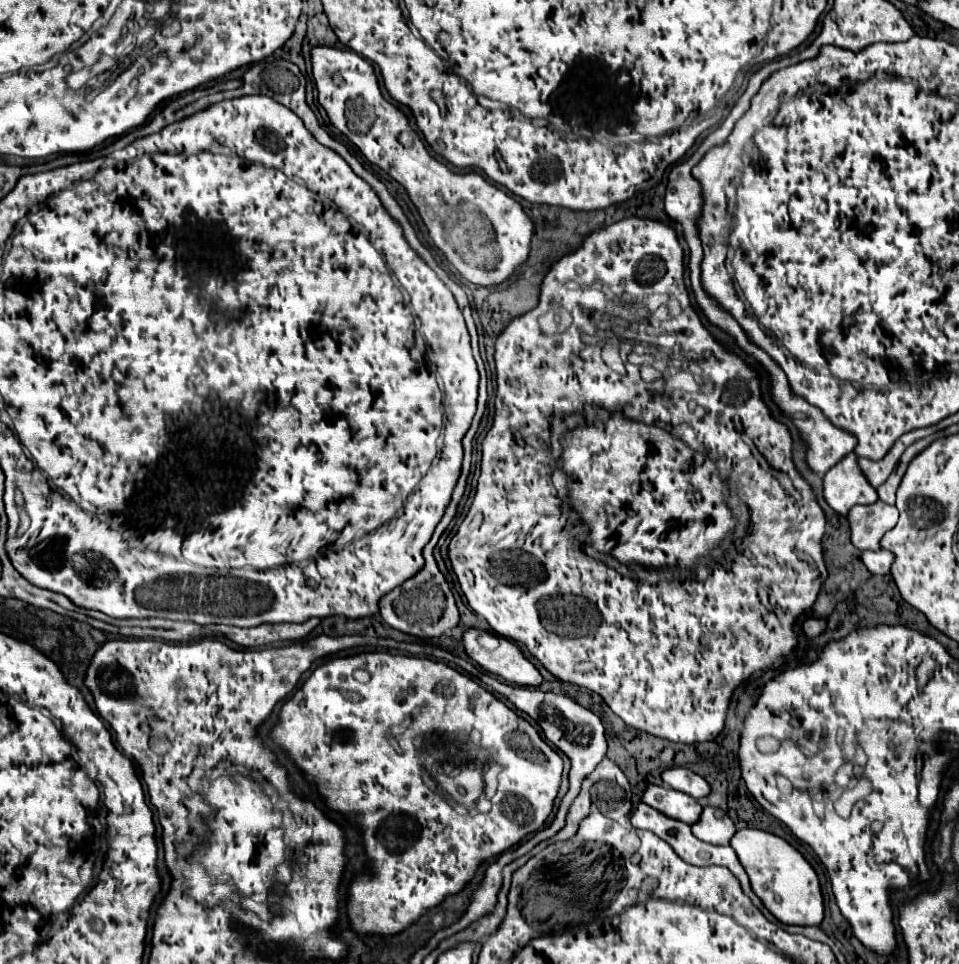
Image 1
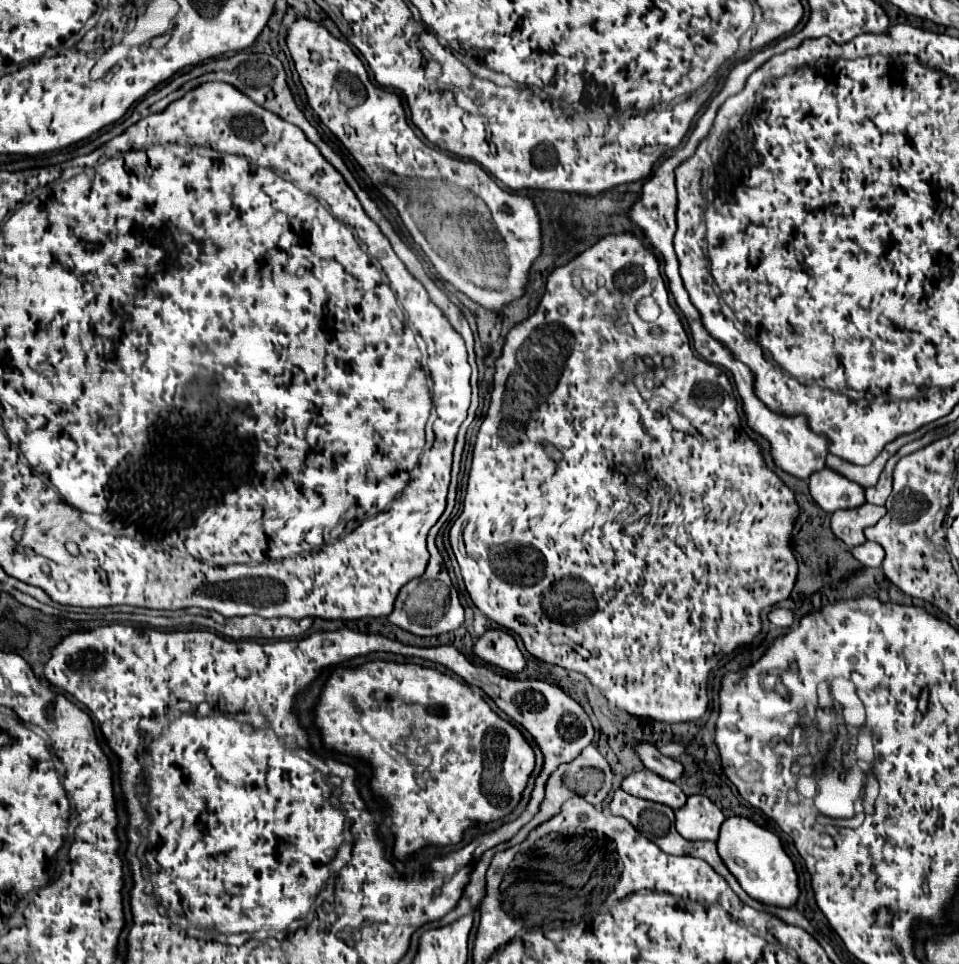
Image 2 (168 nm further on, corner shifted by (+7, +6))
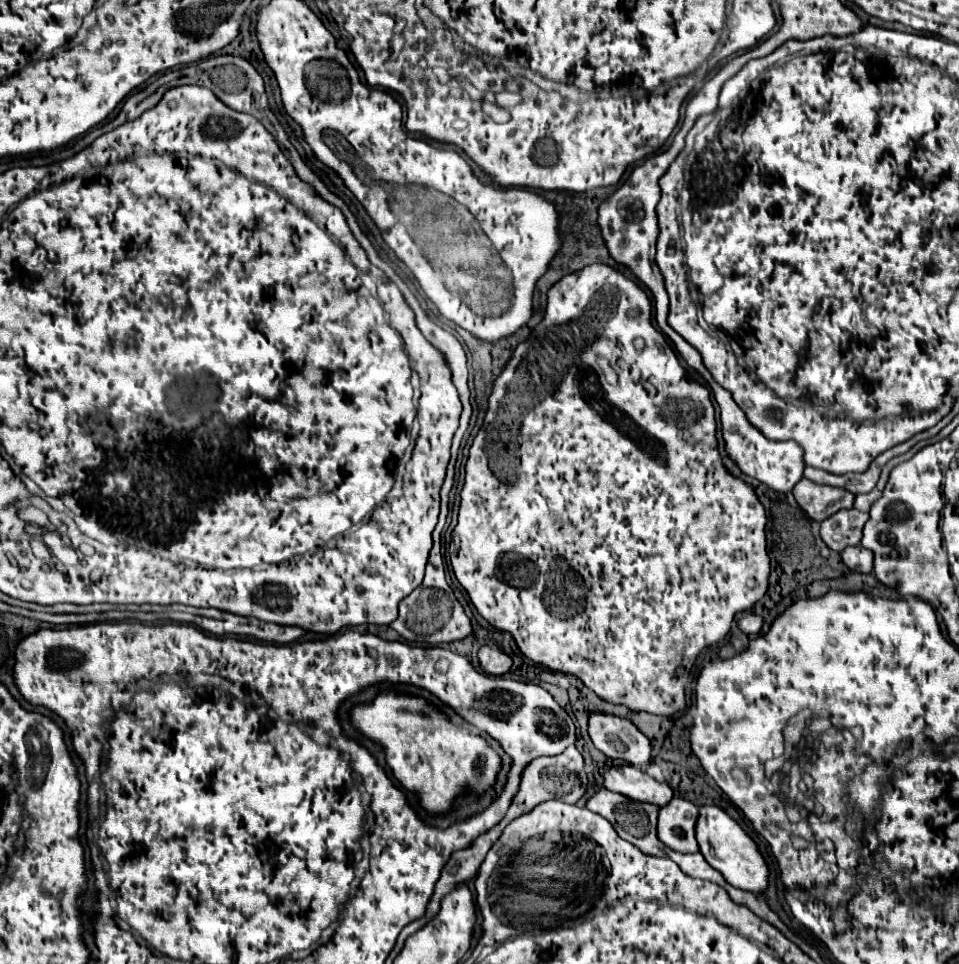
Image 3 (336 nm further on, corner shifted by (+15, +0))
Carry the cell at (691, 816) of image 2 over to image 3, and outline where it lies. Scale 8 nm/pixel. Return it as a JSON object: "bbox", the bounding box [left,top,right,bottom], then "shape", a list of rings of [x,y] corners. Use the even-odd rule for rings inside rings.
{"bbox":[658,797,698,853],"shape":[[[674,797],[660,807],[658,813],[658,839],[678,853],[696,853],[698,841],[694,835],[698,807],[682,797]]]}

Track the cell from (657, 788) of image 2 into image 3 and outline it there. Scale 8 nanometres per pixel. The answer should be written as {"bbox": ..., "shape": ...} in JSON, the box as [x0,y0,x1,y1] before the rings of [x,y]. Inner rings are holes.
{"bbox":[604,765,672,805],"shape":[[[634,765],[610,767],[604,773],[604,787],[616,793],[624,793],[626,797],[642,803],[666,805],[672,799],[672,789],[668,783],[652,779],[648,773],[636,769]]]}

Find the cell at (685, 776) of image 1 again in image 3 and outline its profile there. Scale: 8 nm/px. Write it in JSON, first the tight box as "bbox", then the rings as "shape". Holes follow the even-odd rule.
{"bbox":[588,711,650,765],"shape":[[[594,711],[588,715],[588,735],[594,747],[610,759],[622,759],[630,765],[650,761],[650,741],[630,719]]]}

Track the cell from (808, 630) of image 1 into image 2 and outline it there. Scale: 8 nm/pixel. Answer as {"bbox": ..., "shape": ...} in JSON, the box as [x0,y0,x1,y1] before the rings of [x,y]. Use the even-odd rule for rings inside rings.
{"bbox":[768,609,794,627],"shape":[[[774,609],[768,615],[768,619],[772,625],[778,625],[778,627],[792,627],[794,625],[794,613],[788,609]]]}

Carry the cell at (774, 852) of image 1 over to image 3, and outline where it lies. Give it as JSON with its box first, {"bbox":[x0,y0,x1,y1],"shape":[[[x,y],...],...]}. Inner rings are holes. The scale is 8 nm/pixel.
{"bbox":[696,805,768,893],"shape":[[[704,805],[698,809],[696,839],[698,839],[700,853],[704,855],[704,859],[714,869],[718,869],[730,885],[736,885],[738,889],[752,891],[752,893],[764,893],[766,891],[766,883],[768,883],[766,861],[762,859],[756,843],[722,809],[718,809],[714,805]]]}

